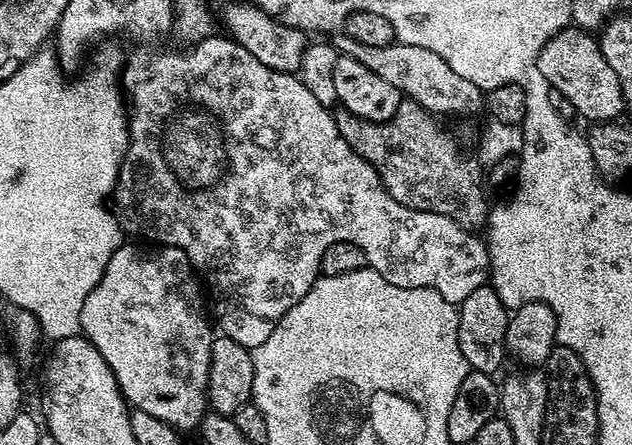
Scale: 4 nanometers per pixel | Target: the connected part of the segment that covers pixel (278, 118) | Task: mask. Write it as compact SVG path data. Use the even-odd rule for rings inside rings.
M208 36L208 37L205 37L205 38L202 38L202 39L201 39L201 41L200 41L200 42L196 42L196 43L194 43L194 44L191 44L191 45L188 45L188 46L187 46L187 47L186 47L186 48L183 48L183 49L187 49L187 50L159 50L159 51L157 51L157 52L156 52L156 54L139 54L139 55L137 55L137 56L136 56L136 58L135 58L135 59L133 59L133 60L132 60L132 62L131 62L131 59L130 59L130 61L128 61L128 62L127 62L127 63L126 63L126 66L125 66L125 90L126 90L126 93L127 93L127 94L128 94L128 95L129 95L129 125L128 125L128 127L127 127L127 149L126 149L126 151L125 151L125 153L124 153L124 156L123 156L123 163L121 163L121 165L120 165L120 166L119 166L119 176L118 176L118 178L116 178L116 180L115 180L115 185L114 185L114 187L113 187L113 206L114 206L114 198L115 198L115 206L116 206L116 207L115 207L115 206L114 206L114 209L115 209L115 210L116 210L116 211L117 211L117 218L118 218L118 221L119 221L119 222L120 222L120 223L122 223L122 225L123 225L123 226L124 226L124 227L126 227L126 229L127 229L127 226L128 226L128 228L129 228L129 229L131 229L131 230L140 230L140 232L141 232L141 233L143 233L143 234L144 234L144 236L145 236L145 237L147 237L147 238L148 238L148 239L147 239L147 238L144 238L144 239L146 239L146 241L147 241L147 242L148 242L148 243L151 243L151 244L158 244L158 245L161 245L161 246L176 246L176 247L177 247L177 248L181 248L181 249L182 249L182 250L183 250L183 251L184 251L184 252L185 252L185 256L186 256L186 257L187 257L187 258L188 258L188 260L189 260L189 261L190 261L190 262L191 262L191 264L192 264L192 267L194 267L194 269L195 269L195 270L196 270L196 271L197 271L197 274L198 274L198 277L199 277L199 278L200 278L200 279L202 279L202 281L203 281L203 282L204 282L204 283L205 283L205 290L206 290L206 293L207 293L207 290L208 290L208 292L209 292L209 293L211 293L211 306L212 306L212 308L213 308L213 309L215 309L215 318L216 318L216 319L215 319L215 318L214 318L214 321L215 321L215 322L216 322L216 323L217 323L217 326L218 326L218 322L217 322L217 321L219 321L219 326L220 326L220 328L221 328L221 329L223 329L223 330L220 330L220 331L221 331L221 334L222 334L222 337L225 337L225 338L232 338L232 339L233 339L233 340L237 340L237 344L241 344L241 345L242 345L242 346L245 346L245 347L248 347L248 348L254 348L254 347L257 347L257 346L260 346L260 345L261 345L261 344L265 344L265 340L269 340L269 332L273 332L273 328L277 328L277 324L278 324L278 323L279 323L279 321L281 321L281 319L282 319L282 318L283 318L283 317L284 317L284 316L285 316L285 312L289 312L289 308L293 308L293 304L297 304L297 303L298 303L298 302L299 302L299 301L300 301L300 300L301 300L301 299L303 299L303 297L304 297L304 296L305 296L305 292L309 292L309 288L310 288L310 287L311 287L311 286L312 286L312 284L313 284L313 283L314 283L314 282L315 282L315 280L316 280L316 278L318 278L318 277L320 277L320 272L319 272L319 265L320 265L320 264L321 264L321 256L322 256L322 255L323 255L323 253L325 253L325 248L329 248L329 244L337 244L337 243L338 243L338 242L348 242L348 243L349 243L349 244L355 244L355 245L356 245L356 246L357 246L357 248L361 248L361 252L365 252L365 260L366 260L366 261L367 261L367 266L368 266L368 267L370 267L370 269L373 269L373 270L376 270L376 271L377 271L377 272L378 272L378 274L380 274L380 276L382 276L382 277L383 277L383 279L384 279L384 280L385 280L385 281L387 281L387 282L388 282L388 283L389 283L389 284L393 284L393 285L394 285L394 286L396 286L396 287L397 287L397 288L433 288L433 289L434 289L434 290L436 290L436 291L437 291L437 292L441 292L441 296L445 296L445 300L449 300L449 301L450 301L450 302L453 302L453 303L456 303L456 304L458 304L458 303L460 303L460 302L463 302L463 301L464 301L464 300L465 300L465 296L469 296L469 292L473 292L473 288L481 288L481 287L482 287L482 286L483 286L483 285L485 285L485 283L486 283L486 282L487 282L487 281L488 281L488 278L489 278L489 267L490 267L490 265L491 265L491 257L490 257L490 256L489 256L489 255L488 255L488 254L487 254L487 243L486 243L486 241L484 241L484 239L483 239L483 238L482 238L482 237L480 237L480 235L479 235L479 234L478 234L478 233L475 233L475 232L472 232L472 231L469 231L469 230L466 230L466 228L465 228L465 227L463 227L463 226L459 226L459 225L457 225L457 223L456 223L456 222L454 222L454 221L453 221L453 220L449 220L449 216L441 216L441 215L440 215L440 214L438 214L438 213L437 213L437 212L429 212L429 211L428 211L428 210L414 210L414 209L413 209L413 208L409 208L409 207L408 207L408 206L406 206L406 205L405 205L405 204L401 204L401 203L400 203L400 202L398 202L398 201L397 201L397 200L393 200L393 196L389 196L389 192L388 192L388 191L387 191L387 189L385 189L385 188L384 188L384 186L383 186L383 183L382 183L382 182L380 182L380 181L379 181L379 177L378 177L378 176L377 176L377 175L375 175L375 172L374 172L374 170L372 170L372 168L371 168L371 166L370 166L370 165L369 165L369 164L368 164L368 162L367 162L367 161L365 161L365 160L364 160L364 159L363 159L363 158L362 158L362 157L361 157L361 156L360 156L360 155L358 155L358 154L357 154L357 152L356 152L356 151L355 151L355 149L354 149L354 148L352 148L352 147L351 147L351 146L350 146L350 144L348 144L348 142L346 142L346 140L345 140L345 139L343 139L343 137L341 137L341 136L340 136L340 135L339 135L339 129L338 129L338 128L337 128L337 124L336 124L336 123L335 123L335 116L334 116L334 113L332 113L332 111L331 111L331 110L330 110L330 109L328 109L328 107L326 107L326 106L323 106L323 105L322 105L322 104L320 104L320 102L318 102L318 101L317 101L317 99L315 99L315 98L314 98L314 96L313 96L313 92L309 92L309 88L305 88L305 84L304 84L304 83L303 83L303 81L301 81L301 79L299 79L299 78L298 78L298 76L296 76L296 75L295 75L295 74L286 74L286 73L285 73L285 72L277 72L277 71L276 71L276 70L274 70L274 69L273 69L273 68L265 68L265 64L261 64L261 60L253 60L253 56L249 56L249 52L245 52L245 48L244 48L244 47L243 47L243 46L238 46L238 45L237 45L237 44L236 44L236 42L234 42L234 40L232 40L232 39L231 39L231 38L230 38L230 36L222 36L222 37L223 37L223 38L215 38L215 37L216 37L216 36Z

